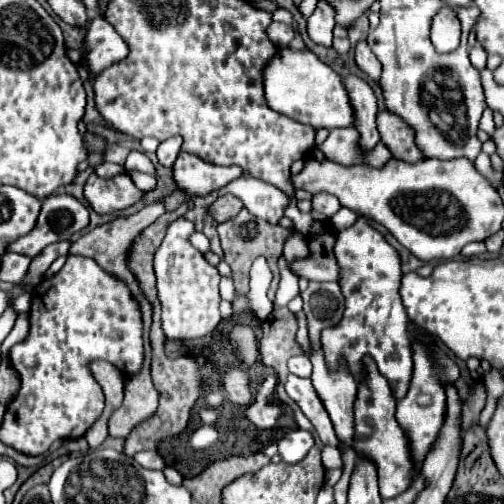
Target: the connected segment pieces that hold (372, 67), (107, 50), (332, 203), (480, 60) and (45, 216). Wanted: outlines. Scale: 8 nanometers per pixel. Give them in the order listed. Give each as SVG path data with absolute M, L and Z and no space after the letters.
M359 42L359 44L357 44L357 50L355 50L355 62L357 62L357 66L359 66L373 82L379 82L379 76L381 76L381 64L379 64L379 60L373 56L373 52L369 50L367 42Z
M95 18L87 28L85 38L85 62L93 74L99 74L107 66L123 60L129 48L127 42L115 32L115 28L103 18Z
M323 192L323 194L315 194L313 196L313 210L315 212L321 212L321 214L331 218L339 208L341 208L339 200L335 200L335 196L331 196L331 194Z
M477 44L475 48L471 48L469 58L471 58L471 64L473 64L477 70L483 70L483 68L485 68L485 60L487 60L487 52Z
M55 194L43 200L35 228L11 242L7 250L35 258L47 244L67 240L89 224L89 210L69 194Z

